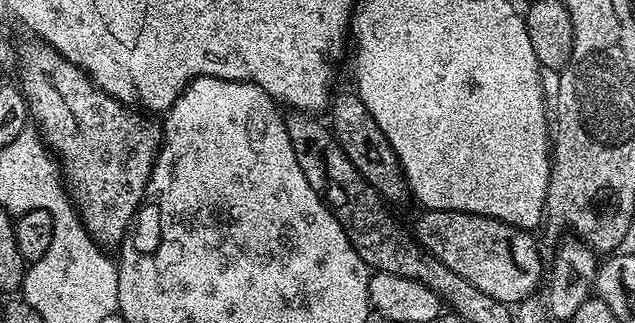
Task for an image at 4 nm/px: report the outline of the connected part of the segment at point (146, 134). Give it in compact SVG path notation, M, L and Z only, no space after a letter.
M30 41L16 51L20 90L30 107L30 118L42 142L56 156L68 194L78 208L78 217L98 246L103 249L117 248L127 238L130 222L138 211L146 195L146 186L154 168L158 151L162 147L162 129L145 114L131 109L118 99L113 99L106 91L101 91L86 74L68 61L59 51L51 49L47 43Z

